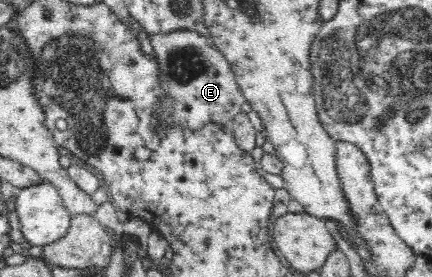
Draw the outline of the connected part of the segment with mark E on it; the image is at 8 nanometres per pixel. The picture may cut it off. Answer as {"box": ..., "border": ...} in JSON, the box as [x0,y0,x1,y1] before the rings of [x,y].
{"box":[148,31,245,130],"border":[[[173,31],[167,35],[149,35],[148,37],[155,50],[155,57],[161,70],[161,84],[165,90],[165,101],[161,103],[163,109],[157,109],[153,115],[155,118],[177,122],[194,130],[203,127],[209,122],[220,123],[229,126],[232,119],[243,111],[245,96],[242,94],[235,72],[225,56],[217,48],[209,46],[207,40],[196,31]]]}

